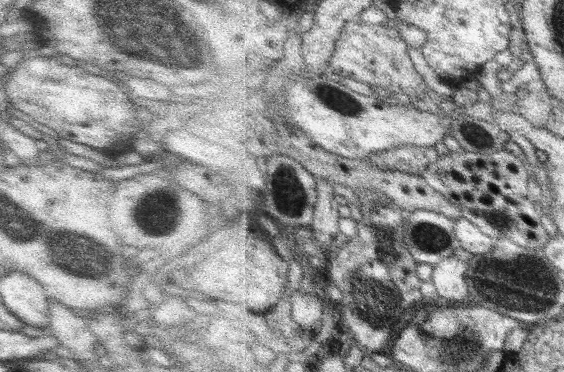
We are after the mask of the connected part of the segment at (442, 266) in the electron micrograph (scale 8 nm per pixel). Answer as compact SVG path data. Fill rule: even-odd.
M452 255L435 265L433 282L438 293L450 301L466 301L470 297L469 262Z

